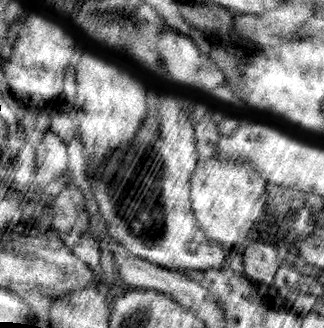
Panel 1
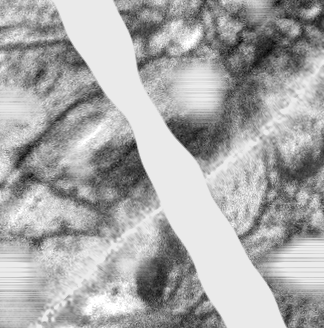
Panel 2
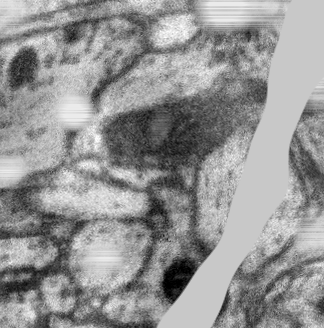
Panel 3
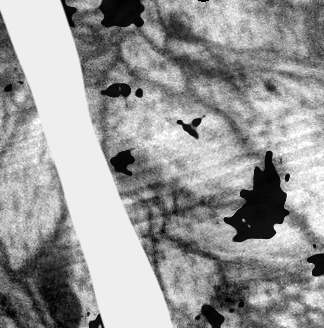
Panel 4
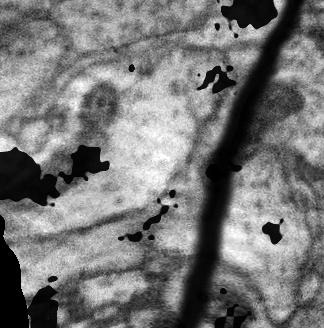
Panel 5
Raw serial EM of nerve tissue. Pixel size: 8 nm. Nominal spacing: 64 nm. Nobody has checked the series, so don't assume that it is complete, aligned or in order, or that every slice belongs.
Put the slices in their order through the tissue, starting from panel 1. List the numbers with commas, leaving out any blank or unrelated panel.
1, 4, 2, 3, 5

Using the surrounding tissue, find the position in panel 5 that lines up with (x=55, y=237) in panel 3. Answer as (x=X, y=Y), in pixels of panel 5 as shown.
(x=141, y=272)

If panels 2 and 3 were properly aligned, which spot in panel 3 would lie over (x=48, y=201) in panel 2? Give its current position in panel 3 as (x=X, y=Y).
(x=82, y=184)

